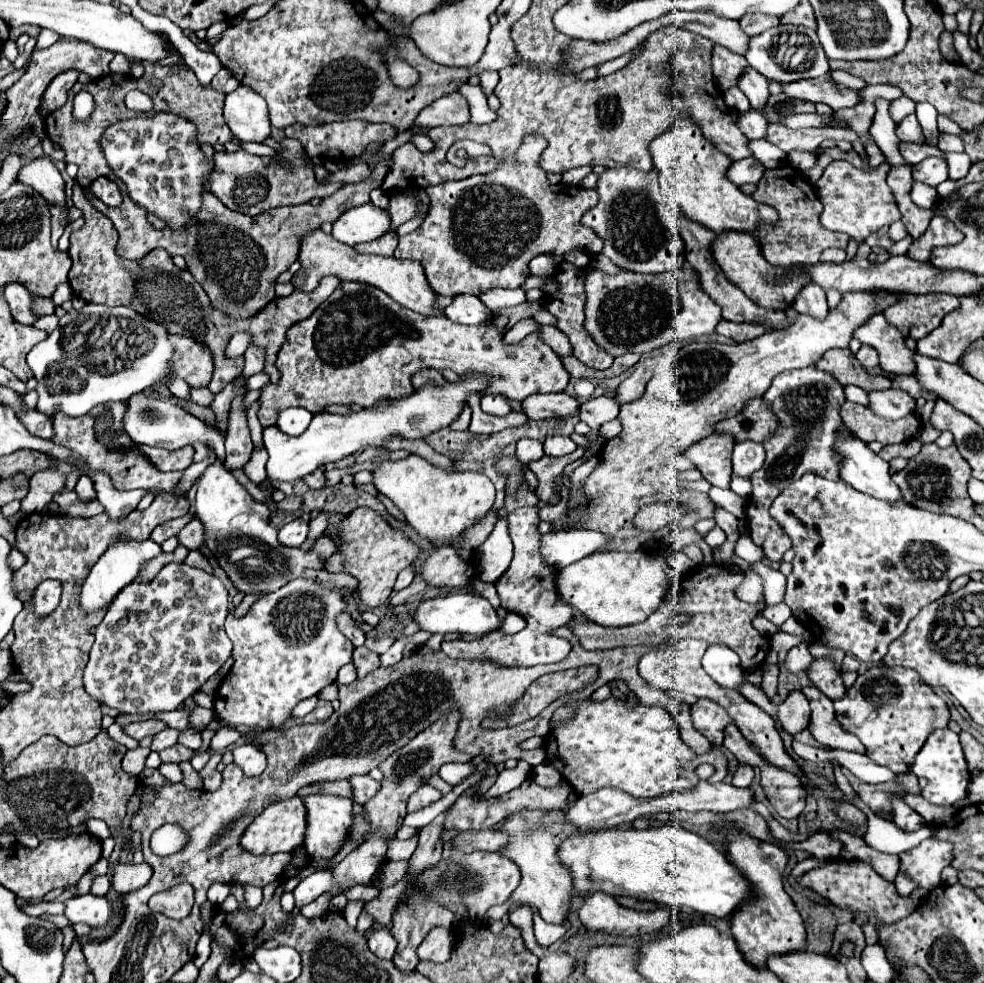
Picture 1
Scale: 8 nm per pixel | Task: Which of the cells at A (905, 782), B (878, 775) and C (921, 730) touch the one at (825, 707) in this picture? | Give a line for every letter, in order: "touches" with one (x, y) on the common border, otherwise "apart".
A: apart
B: touches (854, 752)
C: touches (847, 730)

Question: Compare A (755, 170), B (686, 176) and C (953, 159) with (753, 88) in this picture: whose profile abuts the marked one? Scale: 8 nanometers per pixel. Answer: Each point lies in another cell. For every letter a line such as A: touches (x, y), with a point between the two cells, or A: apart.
A: apart
B: apart
C: apart

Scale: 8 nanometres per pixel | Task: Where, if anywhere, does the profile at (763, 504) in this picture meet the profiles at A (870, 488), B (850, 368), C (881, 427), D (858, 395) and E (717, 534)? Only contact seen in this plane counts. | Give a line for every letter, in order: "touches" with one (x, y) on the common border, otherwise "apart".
A: touches (834, 442)
B: touches (830, 373)
C: touches (841, 415)
D: touches (844, 393)
E: apart

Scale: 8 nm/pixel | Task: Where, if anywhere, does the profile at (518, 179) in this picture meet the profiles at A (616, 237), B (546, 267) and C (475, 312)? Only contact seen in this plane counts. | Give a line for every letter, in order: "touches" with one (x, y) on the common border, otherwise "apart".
A: touches (588, 226)
B: touches (536, 256)
C: touches (469, 294)

